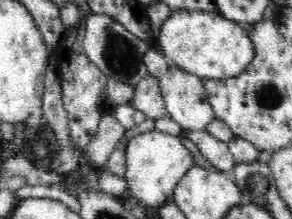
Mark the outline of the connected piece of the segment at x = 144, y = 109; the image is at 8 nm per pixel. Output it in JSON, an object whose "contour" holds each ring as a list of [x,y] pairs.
{"contour":[[[148,75],[134,87],[135,94],[132,105],[147,118],[156,121],[168,115],[159,87],[159,79]]]}

